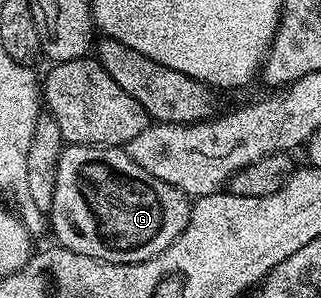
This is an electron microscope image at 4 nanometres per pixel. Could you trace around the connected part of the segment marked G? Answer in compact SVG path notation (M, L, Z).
M74 143L63 148L56 167L50 212L55 242L107 263L141 263L166 249L186 229L190 199L134 165L127 150Z

